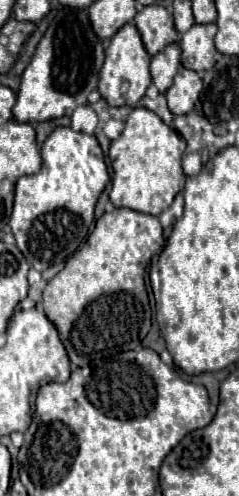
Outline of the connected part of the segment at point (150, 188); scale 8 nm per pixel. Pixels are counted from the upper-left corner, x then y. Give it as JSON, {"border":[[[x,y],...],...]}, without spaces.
{"border":[[[135,108],[125,120],[125,130],[109,148],[113,166],[113,188],[109,192],[111,202],[121,208],[159,216],[161,210],[171,206],[175,194],[181,190],[181,158],[185,154],[185,146],[185,138],[169,128],[155,112]]]}

